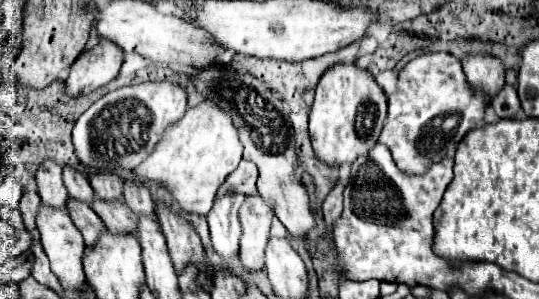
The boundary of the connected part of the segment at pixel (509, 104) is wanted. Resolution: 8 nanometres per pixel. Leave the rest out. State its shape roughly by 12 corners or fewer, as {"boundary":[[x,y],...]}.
{"boundary":[[504,85],[492,107],[498,117],[516,117],[520,99],[516,87]]}

